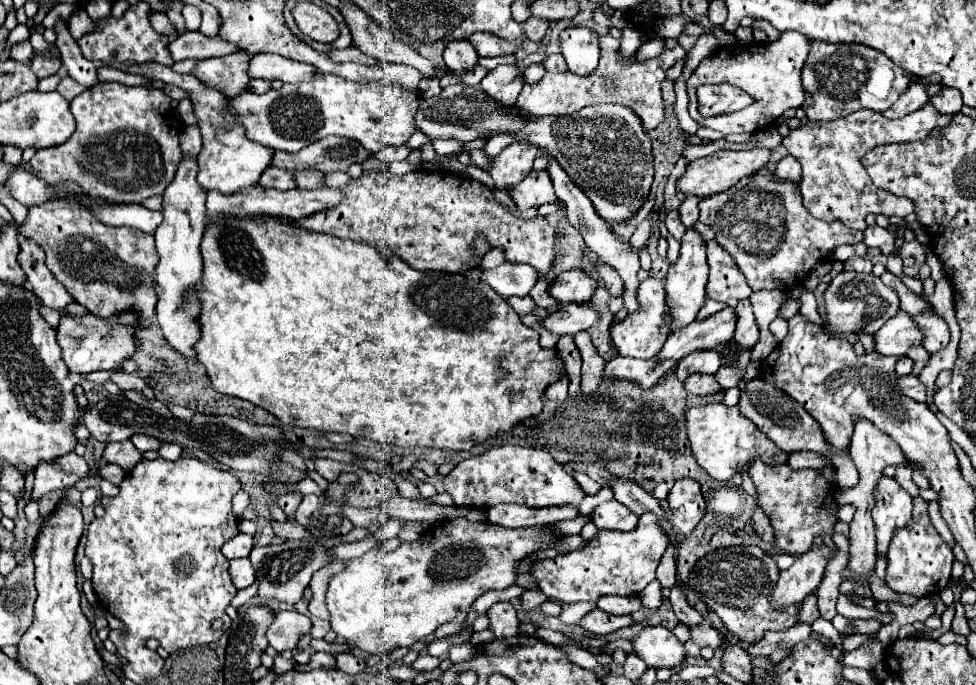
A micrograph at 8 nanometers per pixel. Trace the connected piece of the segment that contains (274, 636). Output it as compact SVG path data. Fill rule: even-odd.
M279 610L275 614L273 624L267 630L269 646L273 646L277 652L293 650L297 648L301 636L309 634L311 630L311 618L305 614L299 614L297 610Z

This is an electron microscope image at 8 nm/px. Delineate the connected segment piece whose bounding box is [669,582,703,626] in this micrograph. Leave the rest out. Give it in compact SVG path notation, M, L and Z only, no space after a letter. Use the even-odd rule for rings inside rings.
M677 582L677 584L671 588L671 594L669 594L671 604L673 604L673 610L675 610L677 618L679 618L679 622L683 622L683 624L687 624L687 626L699 626L699 624L703 624L703 616L701 616L693 606L689 606L689 604L685 602L683 592L681 592L679 586L681 586L681 584Z

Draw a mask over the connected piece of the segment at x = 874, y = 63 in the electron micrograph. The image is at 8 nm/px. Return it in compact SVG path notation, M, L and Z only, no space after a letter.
M811 42L809 56L801 70L801 84L805 90L803 108L809 120L829 122L861 108L875 112L887 110L911 84L913 76L889 62L885 54L861 44L829 44Z

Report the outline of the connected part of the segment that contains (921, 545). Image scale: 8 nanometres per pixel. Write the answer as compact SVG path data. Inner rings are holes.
M915 496L911 522L905 528L897 530L891 538L891 544L887 550L885 584L897 594L909 594L909 596L923 598L923 596L941 592L949 586L951 564L953 564L953 552L933 528L929 514L927 514L927 502L921 496Z

